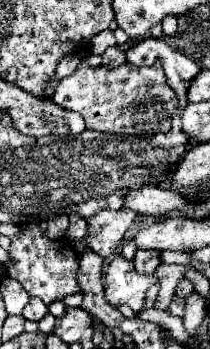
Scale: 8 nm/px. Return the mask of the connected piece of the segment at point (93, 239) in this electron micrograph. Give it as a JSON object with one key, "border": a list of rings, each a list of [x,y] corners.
{"border":[[[127,209],[99,211],[95,217],[87,219],[89,233],[77,243],[77,251],[81,253],[83,245],[89,245],[89,249],[97,251],[101,257],[111,257],[113,251],[117,251],[117,247],[121,245],[121,239],[135,217],[137,213]]]}

